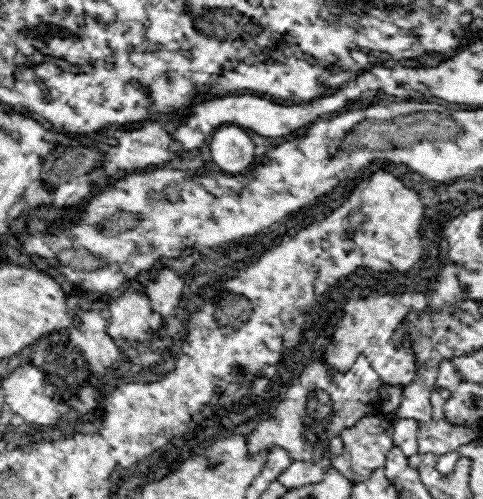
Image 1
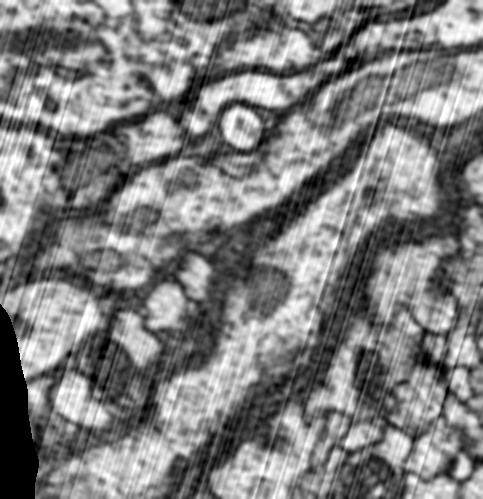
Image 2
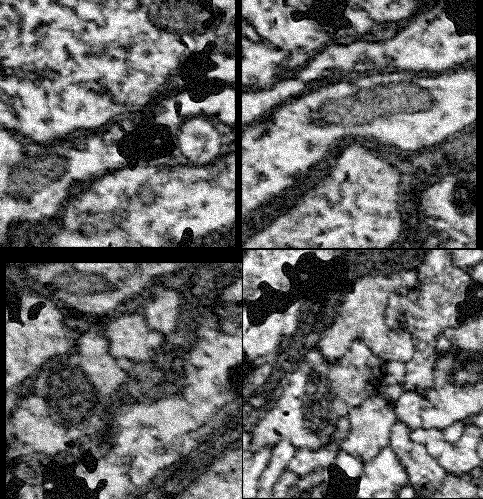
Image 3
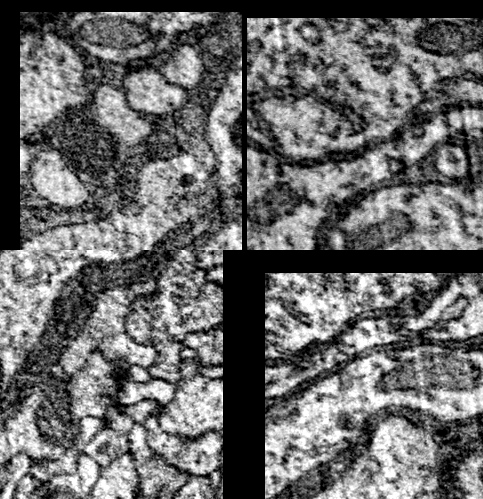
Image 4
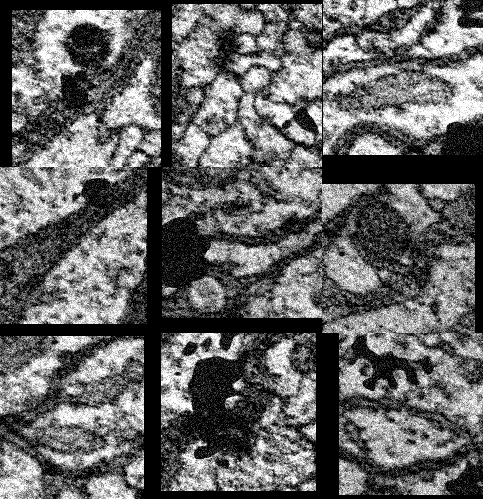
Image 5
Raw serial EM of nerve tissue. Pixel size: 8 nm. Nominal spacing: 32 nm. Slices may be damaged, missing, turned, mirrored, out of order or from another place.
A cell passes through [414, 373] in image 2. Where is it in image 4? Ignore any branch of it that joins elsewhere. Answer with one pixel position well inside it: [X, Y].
[109, 443]

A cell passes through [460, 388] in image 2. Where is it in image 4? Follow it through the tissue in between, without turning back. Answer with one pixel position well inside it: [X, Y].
[140, 411]

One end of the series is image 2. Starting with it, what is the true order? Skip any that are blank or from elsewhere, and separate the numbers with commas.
2, 1, 3, 5, 4

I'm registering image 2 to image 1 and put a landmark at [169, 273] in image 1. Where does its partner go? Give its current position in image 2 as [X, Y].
[198, 259]

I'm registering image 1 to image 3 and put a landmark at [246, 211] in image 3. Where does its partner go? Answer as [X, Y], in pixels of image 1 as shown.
[272, 223]

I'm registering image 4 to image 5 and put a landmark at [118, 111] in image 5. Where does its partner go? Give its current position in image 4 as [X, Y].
[7, 434]

